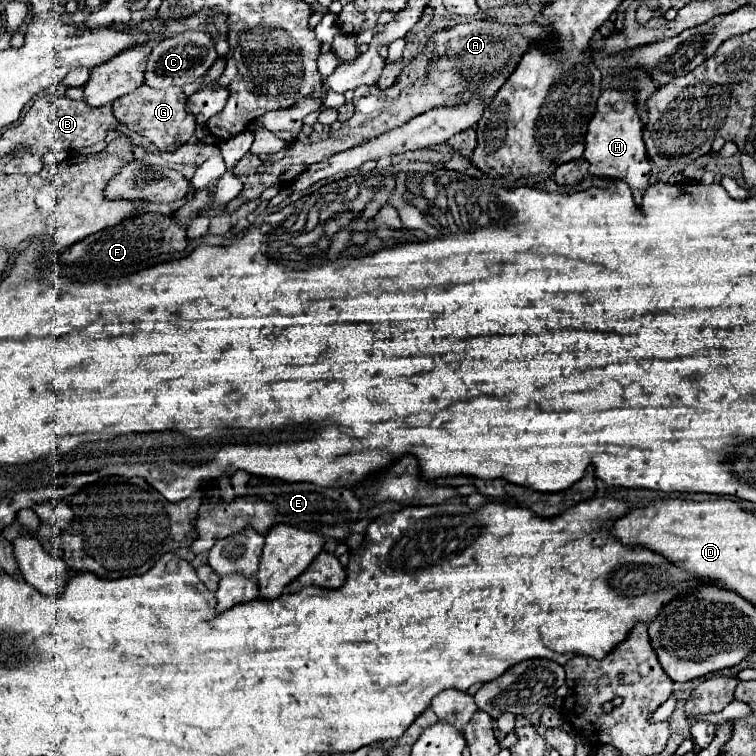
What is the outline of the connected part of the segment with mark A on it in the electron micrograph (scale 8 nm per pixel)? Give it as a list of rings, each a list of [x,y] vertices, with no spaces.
[[[471,20],[467,24],[457,24],[453,28],[441,30],[429,38],[423,54],[417,54],[399,74],[393,86],[381,90],[377,86],[359,86],[355,88],[353,106],[355,114],[347,120],[339,130],[331,132],[311,132],[311,142],[301,146],[293,142],[283,160],[277,162],[263,162],[259,156],[247,152],[249,156],[241,158],[235,166],[235,176],[243,182],[241,196],[245,202],[251,202],[261,196],[261,192],[269,186],[285,188],[295,176],[305,172],[311,164],[325,160],[339,150],[347,150],[357,146],[373,136],[379,136],[395,126],[403,126],[411,118],[439,106],[459,106],[471,102],[473,98],[491,100],[499,88],[507,82],[511,72],[515,70],[519,58],[523,56],[525,48],[539,40],[547,40],[551,32],[541,24],[523,24],[523,26],[509,26],[499,24],[493,20]]]

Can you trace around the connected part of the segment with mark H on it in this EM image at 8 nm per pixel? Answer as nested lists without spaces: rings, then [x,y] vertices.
[[[607,88],[601,92],[597,100],[597,112],[593,120],[589,122],[589,130],[585,136],[585,154],[591,176],[609,176],[623,180],[631,186],[635,202],[641,202],[641,196],[649,184],[649,172],[651,162],[645,154],[645,142],[643,142],[643,122],[637,114],[635,104],[637,90],[631,88]]]

